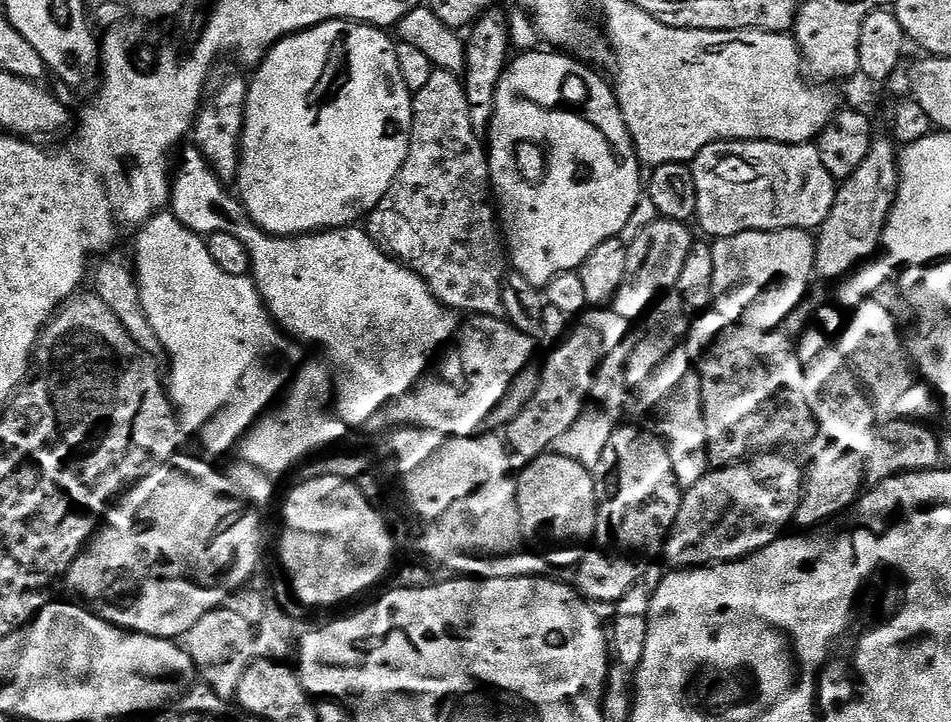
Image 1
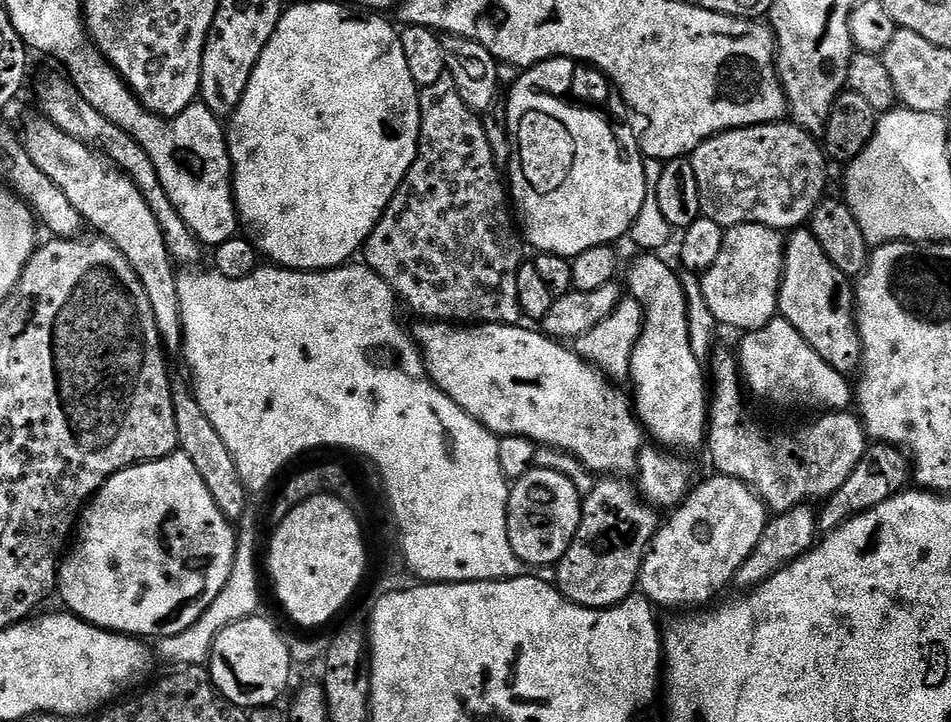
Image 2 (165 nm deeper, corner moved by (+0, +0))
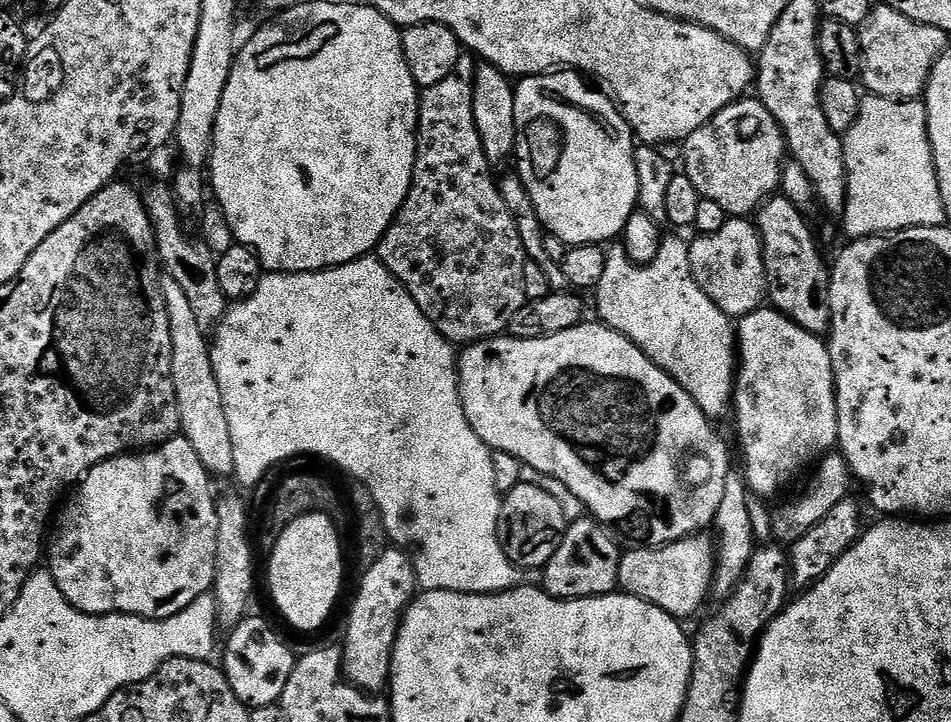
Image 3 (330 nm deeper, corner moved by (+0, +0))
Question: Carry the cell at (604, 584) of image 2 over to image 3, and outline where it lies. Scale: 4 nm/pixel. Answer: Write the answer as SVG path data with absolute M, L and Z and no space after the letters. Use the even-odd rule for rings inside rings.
M585 518L571 521L562 538L562 546L558 546L554 558L550 558L550 562L545 564L542 569L544 591L559 600L585 600L591 596L613 595L620 583L620 558L622 555L622 548L616 545L615 539L617 540L617 537L599 520Z

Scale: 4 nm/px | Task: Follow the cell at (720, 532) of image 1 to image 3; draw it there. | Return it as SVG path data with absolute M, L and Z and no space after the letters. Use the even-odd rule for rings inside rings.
M697 534L687 536L684 540L676 540L672 544L636 546L633 549L633 552L625 551L620 558L619 587L627 595L648 600L654 606L666 610L666 614L677 618L694 615L703 606L704 599L709 599L712 579L716 573L716 545L711 535L708 537L708 534Z

